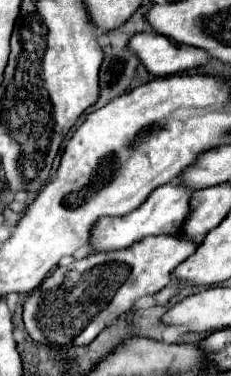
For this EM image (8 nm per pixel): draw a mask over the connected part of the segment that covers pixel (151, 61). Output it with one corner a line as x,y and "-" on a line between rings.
138,33
128,41
128,49
152,75
174,75
208,63
202,49
180,45
158,33

